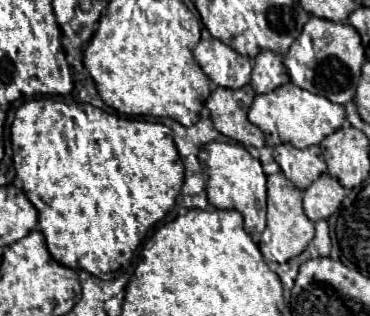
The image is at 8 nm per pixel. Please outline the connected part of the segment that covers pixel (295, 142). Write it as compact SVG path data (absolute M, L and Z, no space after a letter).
M285 83L283 87L253 99L249 107L249 121L263 131L267 147L291 143L297 149L305 149L309 145L319 145L327 135L337 131L345 121L345 109L343 105L331 103L327 97L313 95L293 83Z

